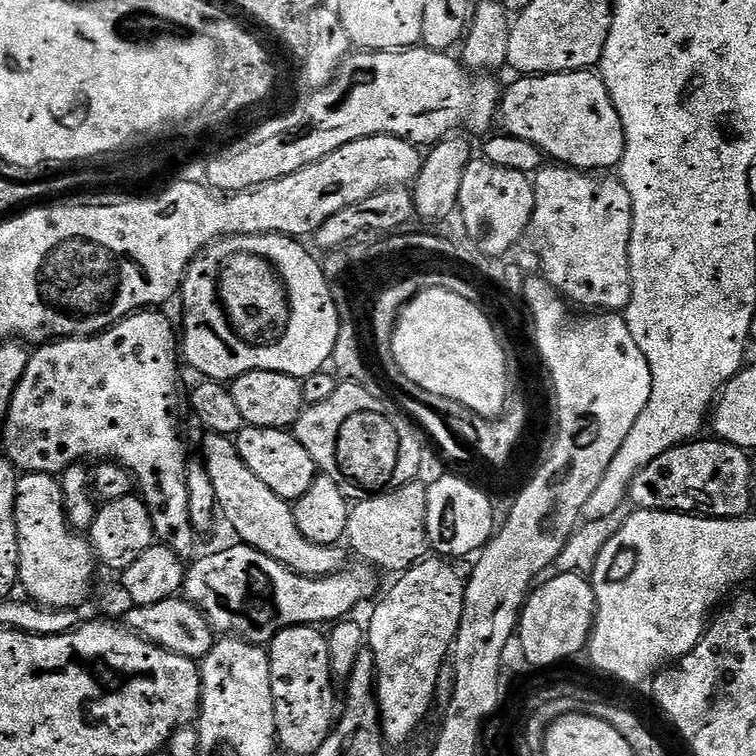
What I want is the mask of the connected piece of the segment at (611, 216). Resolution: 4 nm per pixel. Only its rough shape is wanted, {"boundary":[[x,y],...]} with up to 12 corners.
{"boundary":[[619,175],[532,176],[539,271],[577,309],[632,297]]}

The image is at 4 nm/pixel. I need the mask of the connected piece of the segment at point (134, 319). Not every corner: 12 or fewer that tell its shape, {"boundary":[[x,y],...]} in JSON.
{"boundary":[[141,310],[39,345],[3,455],[122,465],[155,539],[198,533],[178,332]]}

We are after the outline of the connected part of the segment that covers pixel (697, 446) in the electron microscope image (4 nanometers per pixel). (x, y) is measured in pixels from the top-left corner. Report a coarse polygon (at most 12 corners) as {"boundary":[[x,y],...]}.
{"boundary":[[697,438],[634,478],[646,512],[738,520],[752,508],[745,449]]}

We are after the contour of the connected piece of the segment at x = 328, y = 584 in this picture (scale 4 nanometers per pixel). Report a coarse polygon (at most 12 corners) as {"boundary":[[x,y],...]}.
{"boundary":[[248,544],[193,559],[183,595],[217,633],[353,615],[377,569],[303,576]]}

